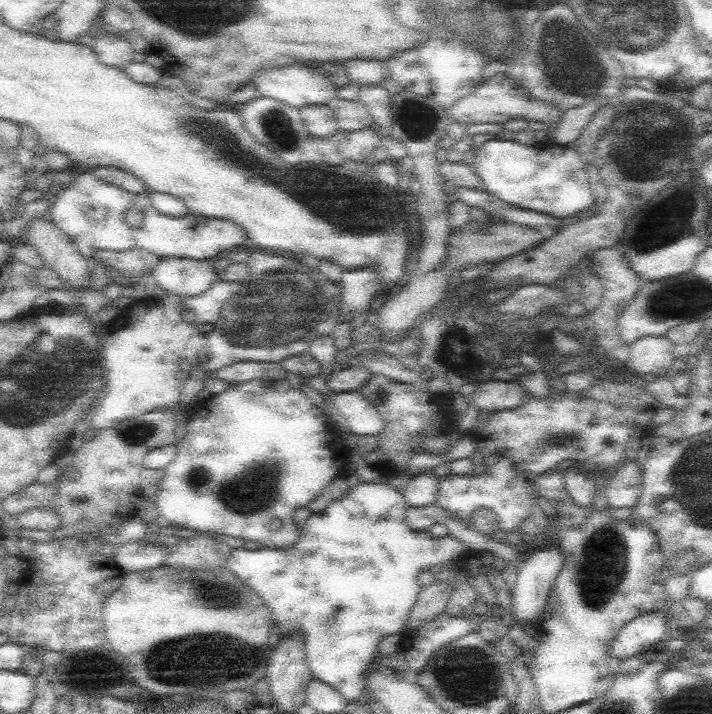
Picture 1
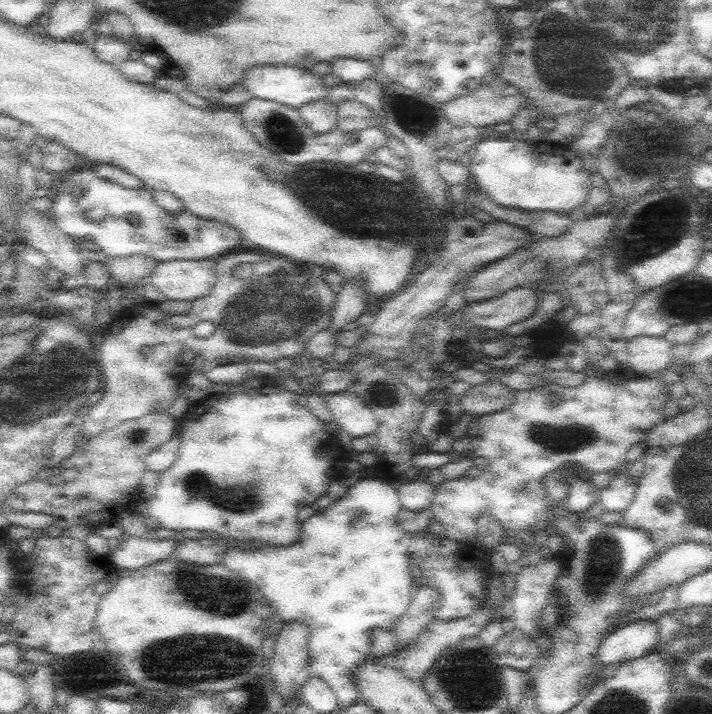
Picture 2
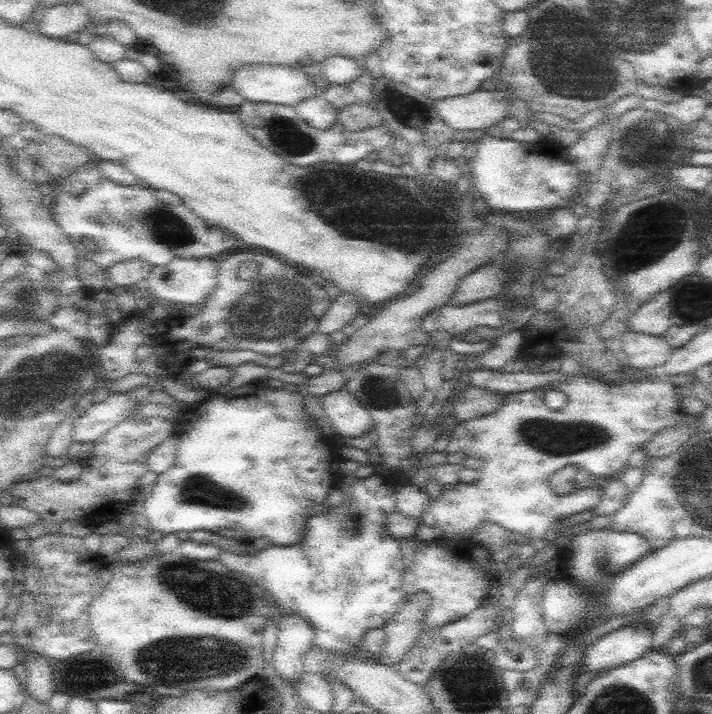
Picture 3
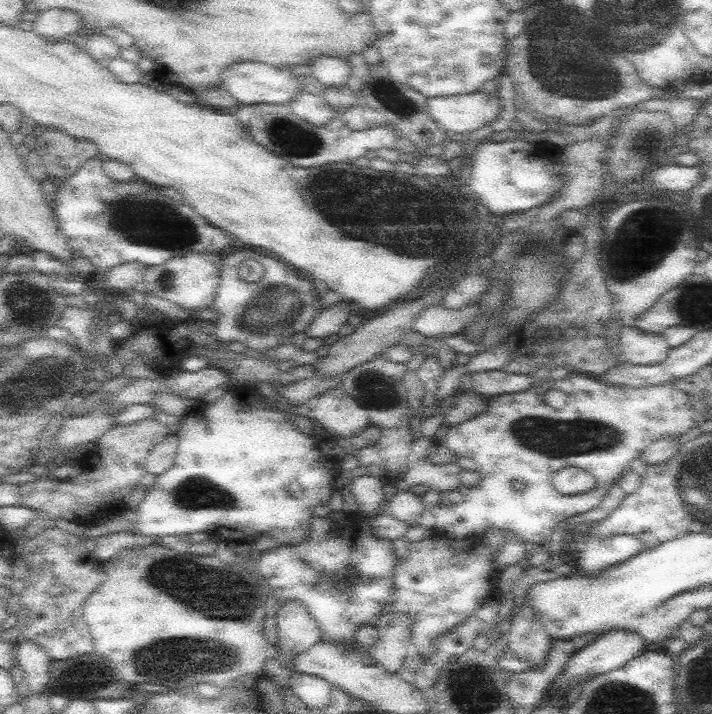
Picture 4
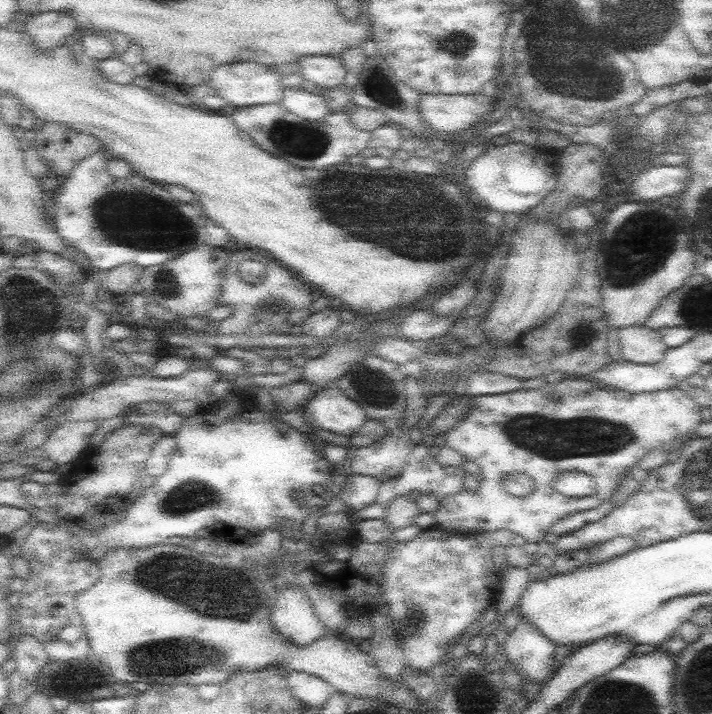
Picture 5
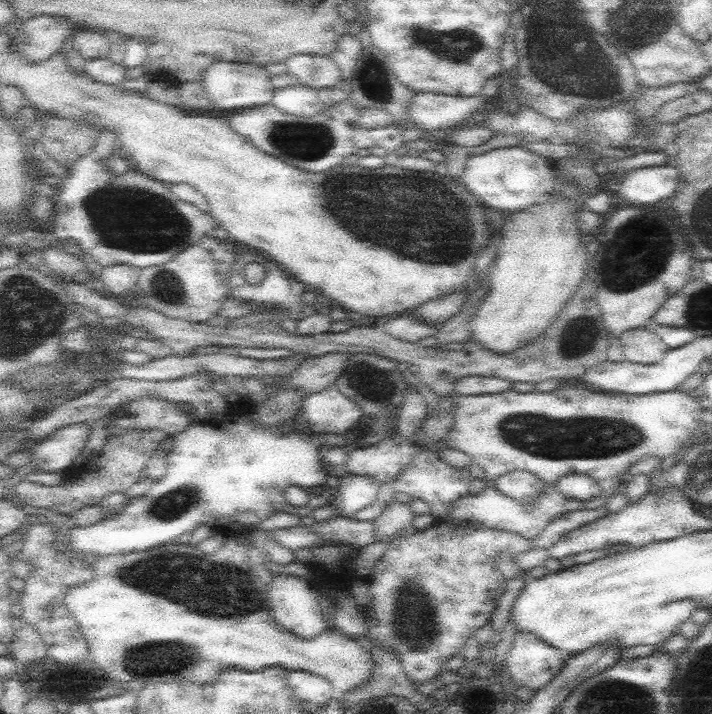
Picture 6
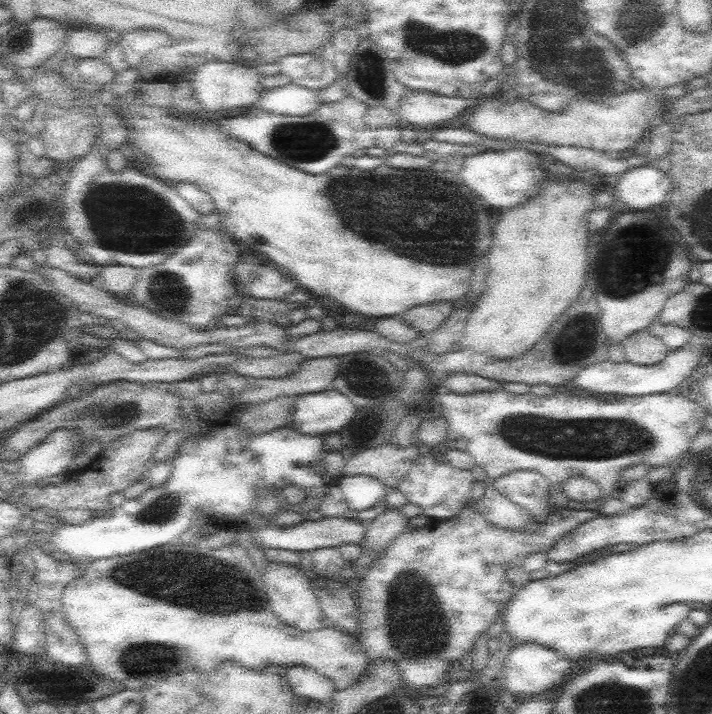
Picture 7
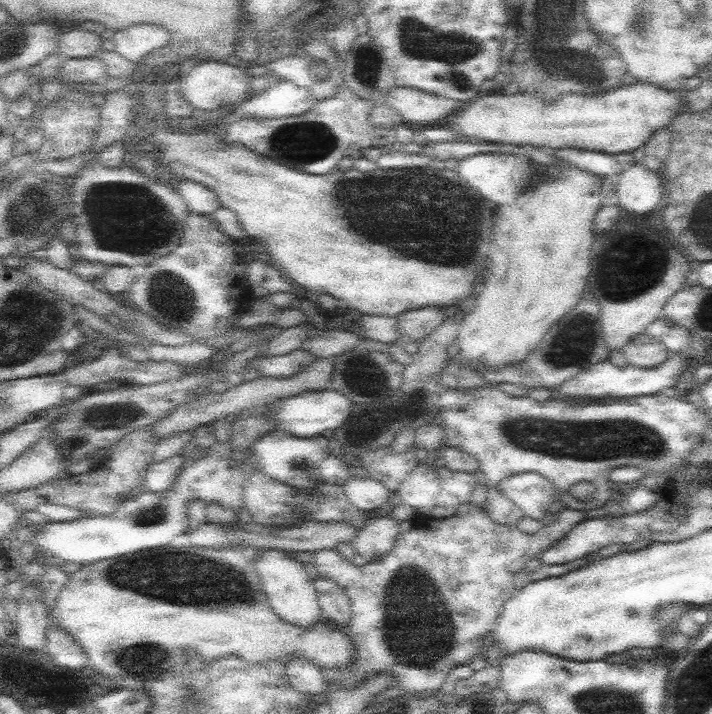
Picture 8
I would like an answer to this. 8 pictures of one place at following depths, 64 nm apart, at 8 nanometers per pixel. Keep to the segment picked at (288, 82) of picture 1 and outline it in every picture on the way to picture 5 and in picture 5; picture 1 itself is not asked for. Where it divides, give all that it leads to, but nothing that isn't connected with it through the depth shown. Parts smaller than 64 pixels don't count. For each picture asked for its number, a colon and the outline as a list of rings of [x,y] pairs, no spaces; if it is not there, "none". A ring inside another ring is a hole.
2: [[[253,66],[247,70],[241,80],[243,88],[251,92],[251,98],[255,100],[271,100],[275,104],[285,104],[291,108],[301,108],[303,104],[309,104],[313,100],[323,100],[329,96],[329,88],[321,84],[321,76],[315,76],[303,68],[289,68],[289,66]]]
3: [[[245,64],[241,68],[235,68],[235,74],[231,78],[231,88],[243,96],[245,102],[255,104],[285,104],[285,106],[297,106],[307,96],[315,96],[315,84],[309,76],[305,76],[303,68],[285,68],[285,66],[271,66],[271,64]]]
4: [[[241,62],[233,64],[219,74],[219,88],[229,92],[237,100],[239,106],[251,106],[251,104],[287,104],[301,92],[301,84],[297,82],[297,74],[301,70],[291,68],[275,68],[271,64],[261,62]]]
5: [[[237,62],[237,64],[219,64],[213,74],[209,86],[225,100],[229,106],[237,108],[257,108],[263,104],[277,104],[281,102],[281,96],[285,88],[281,86],[281,74],[275,72],[275,68],[257,64],[257,62]]]

